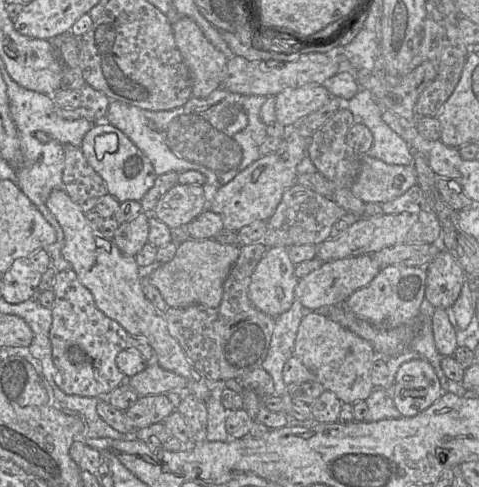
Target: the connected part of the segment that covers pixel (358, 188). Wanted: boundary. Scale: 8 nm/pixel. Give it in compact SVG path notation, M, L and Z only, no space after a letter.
M362 155L359 175L350 188L365 204L392 201L417 184L414 164L393 165Z

